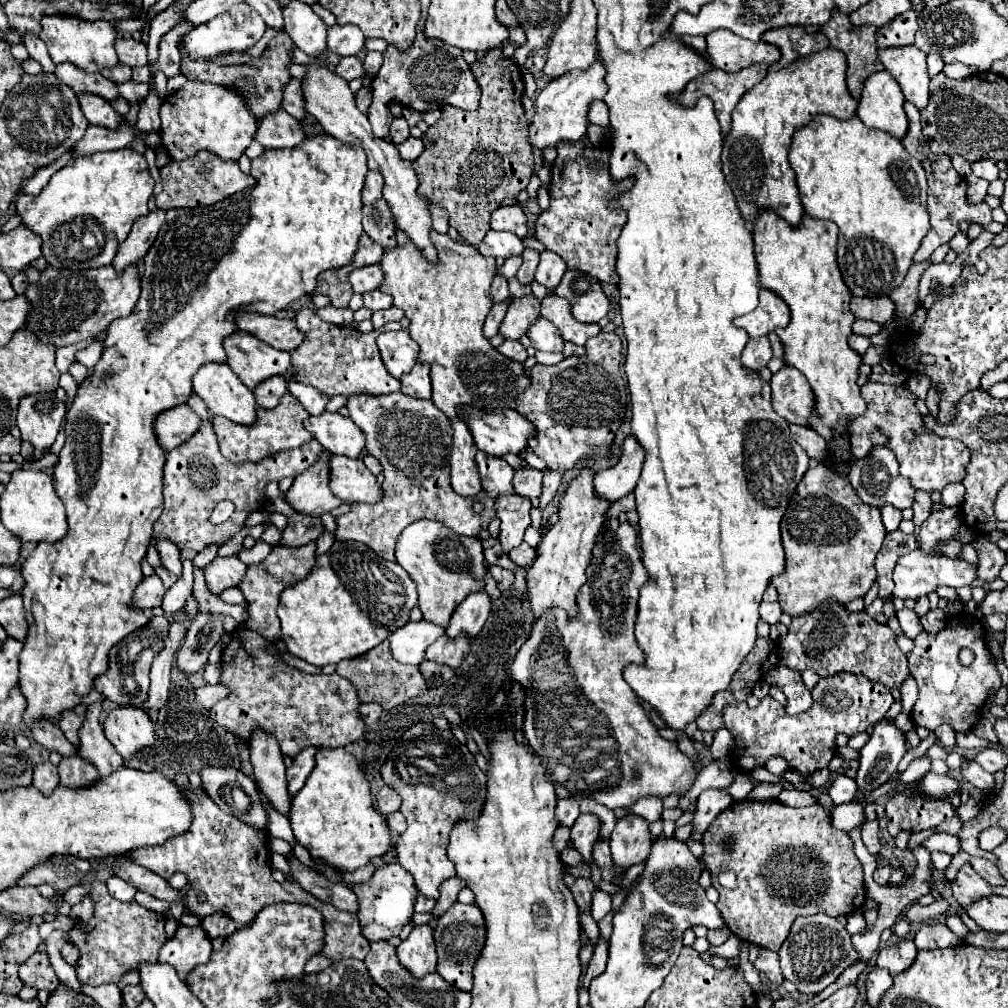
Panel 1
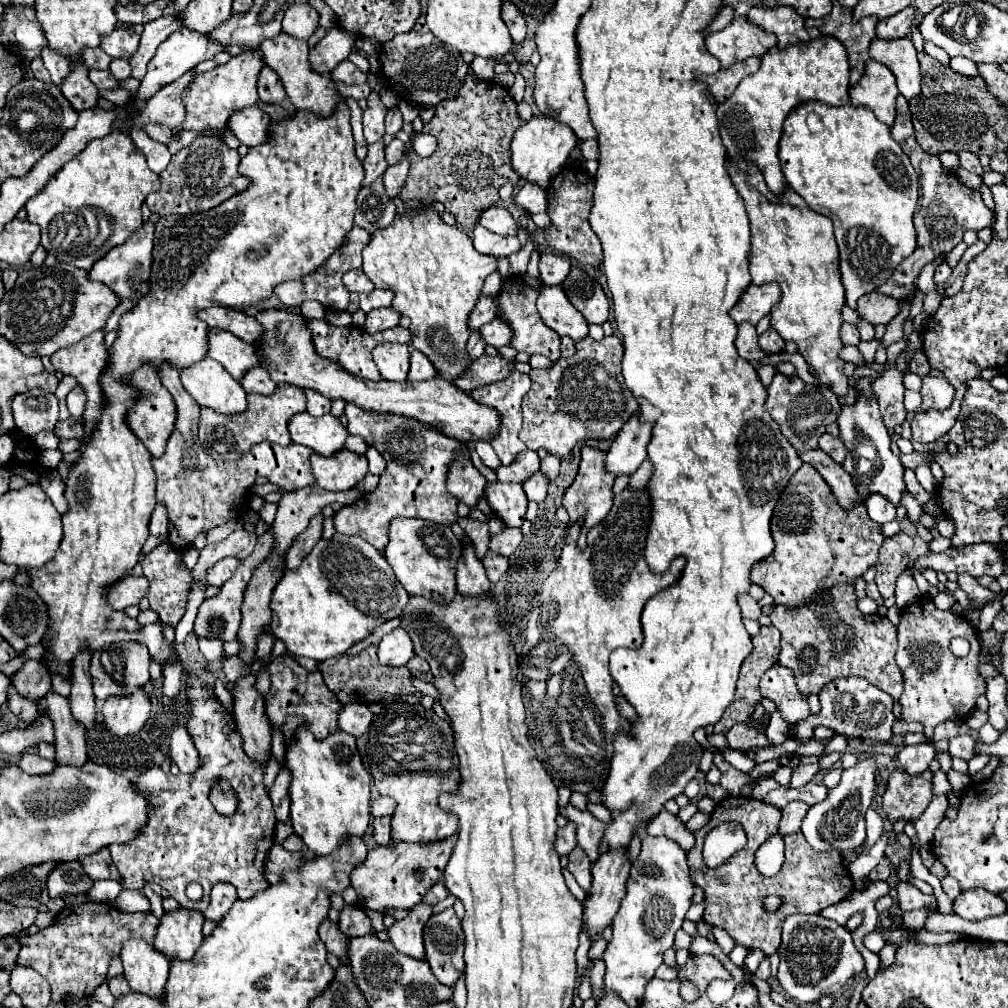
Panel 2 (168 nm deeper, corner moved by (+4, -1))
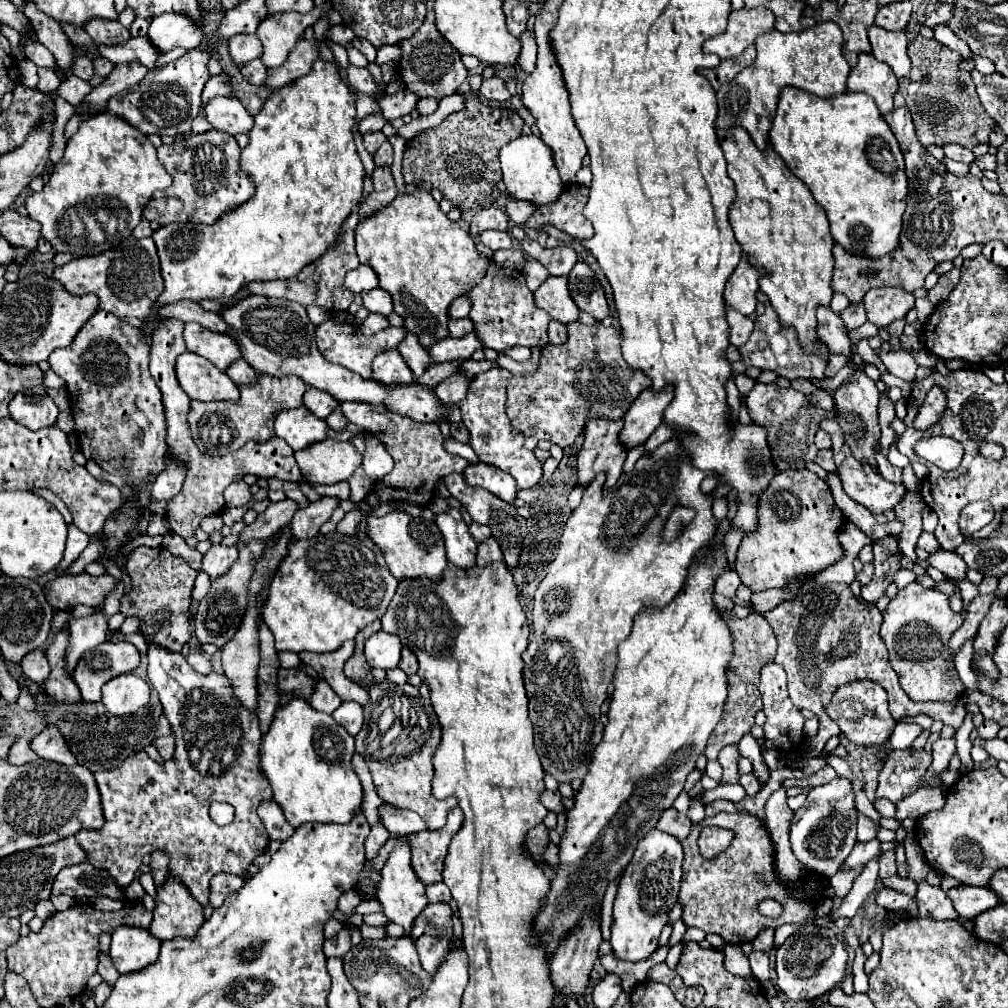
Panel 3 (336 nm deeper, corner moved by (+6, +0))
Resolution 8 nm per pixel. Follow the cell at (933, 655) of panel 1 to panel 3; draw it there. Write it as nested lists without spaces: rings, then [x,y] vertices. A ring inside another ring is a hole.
[[[910,583],[888,603],[882,623],[882,639],[890,653],[890,665],[898,673],[900,687],[914,703],[956,701],[964,695],[954,661],[950,659],[950,637],[962,625],[962,613],[950,609],[948,595]]]

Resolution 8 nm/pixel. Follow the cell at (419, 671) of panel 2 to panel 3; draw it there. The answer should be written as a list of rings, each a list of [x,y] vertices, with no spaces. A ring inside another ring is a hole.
[[[402,649],[402,659],[400,659],[400,663],[398,663],[398,667],[406,673],[406,675],[414,675],[416,671],[418,671],[418,661],[416,661],[416,657],[414,657],[414,653],[410,651],[410,649]]]

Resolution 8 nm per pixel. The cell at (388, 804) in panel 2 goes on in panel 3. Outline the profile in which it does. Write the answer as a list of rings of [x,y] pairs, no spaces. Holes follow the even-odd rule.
[[[382,805],[382,823],[392,835],[404,835],[404,833],[416,833],[426,829],[424,821],[414,811],[402,811],[392,805]]]

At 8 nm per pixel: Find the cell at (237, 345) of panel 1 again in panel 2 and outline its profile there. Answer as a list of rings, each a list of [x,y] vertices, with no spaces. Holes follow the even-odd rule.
[[[212,328],[208,332],[208,356],[220,362],[234,380],[240,380],[246,370],[258,366],[258,350],[254,344],[248,344],[226,330]]]

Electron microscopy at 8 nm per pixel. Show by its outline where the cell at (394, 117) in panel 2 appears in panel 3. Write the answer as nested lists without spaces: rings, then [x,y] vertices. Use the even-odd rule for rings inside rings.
[[[406,89],[394,93],[394,95],[382,95],[382,97],[376,97],[386,121],[394,121],[406,113],[410,113],[414,107],[416,107],[416,101],[418,97]]]

